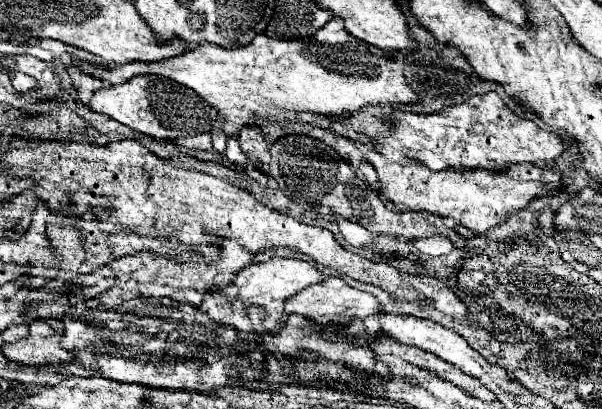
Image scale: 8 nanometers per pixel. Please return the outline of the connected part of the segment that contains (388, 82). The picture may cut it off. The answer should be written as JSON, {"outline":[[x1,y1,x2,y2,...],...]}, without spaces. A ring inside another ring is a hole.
{"outline":[[332,18,312,38,306,38,306,40,288,40,286,42,286,40,272,40,266,34,258,34,248,46,236,48,236,50,224,50,220,46,200,42,200,44,188,48,180,56,158,60,152,64,136,62,136,64,122,64,122,66,114,66,114,68,94,68,92,64,78,64,78,66,80,66,80,70,84,70,84,72,88,72,100,80,106,80,114,86,124,84,130,78,140,76,140,74,166,76,178,84,192,88,196,94,200,94,204,100,208,100,208,104,212,104,218,110,218,114,224,118,224,134,226,136,232,136,232,130,242,130,244,126,254,126,254,124,258,124,262,128,262,136,264,136,264,140,268,140,266,142,268,146,272,146,276,140,280,140,288,134,310,136,314,140,324,142,334,152,338,152,346,164,350,164,356,172,364,174,364,178,370,186,372,184,376,186,376,170,368,162,362,162,358,158,356,142,346,140,328,128,298,124,298,122,292,124,290,120,298,118,306,112,332,118,332,116,340,116,346,110,362,108,366,104,410,104,412,100,416,100,416,94,412,92,412,88,408,88,408,84,404,84,404,74,402,74,404,56,400,52,388,52,388,50,372,48,372,46,364,44,362,40,348,36,348,32,344,32,342,20,336,20,336,18]]}

